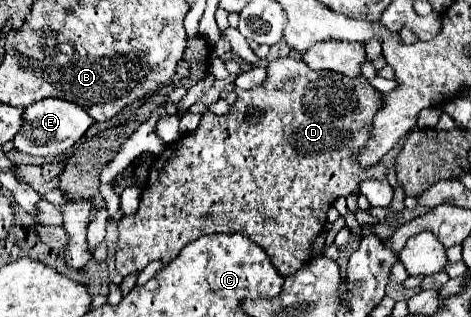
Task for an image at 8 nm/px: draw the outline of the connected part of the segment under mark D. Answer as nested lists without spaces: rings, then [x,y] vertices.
[[[277,58],[271,60],[267,64],[267,78],[261,86],[251,88],[251,90],[241,90],[237,86],[233,86],[233,92],[237,94],[237,102],[231,106],[231,112],[227,116],[213,116],[211,112],[205,112],[201,116],[199,128],[183,134],[179,140],[175,140],[173,144],[169,144],[153,162],[153,166],[149,168],[149,178],[147,178],[147,186],[141,194],[141,202],[139,202],[139,210],[131,216],[123,216],[119,220],[119,244],[117,244],[117,254],[115,254],[115,264],[117,264],[117,272],[121,276],[127,276],[131,272],[141,272],[151,260],[163,260],[165,264],[173,262],[181,248],[187,246],[189,242],[207,236],[207,234],[243,234],[247,238],[251,238],[255,244],[259,244],[271,258],[273,266],[279,270],[279,274],[289,276],[293,272],[297,272],[307,260],[309,260],[309,242],[317,238],[317,234],[321,234],[325,222],[327,222],[327,210],[329,206],[339,198],[339,196],[349,196],[349,194],[359,194],[359,184],[363,180],[385,180],[387,178],[387,168],[377,162],[375,166],[369,168],[361,168],[357,158],[363,150],[363,146],[367,144],[367,140],[371,138],[371,122],[379,110],[379,102],[383,102],[383,92],[379,92],[377,88],[373,88],[367,78],[357,76],[357,78],[345,78],[343,74],[335,74],[335,72],[327,72],[327,70],[311,70],[307,68],[307,64],[299,58]]]

